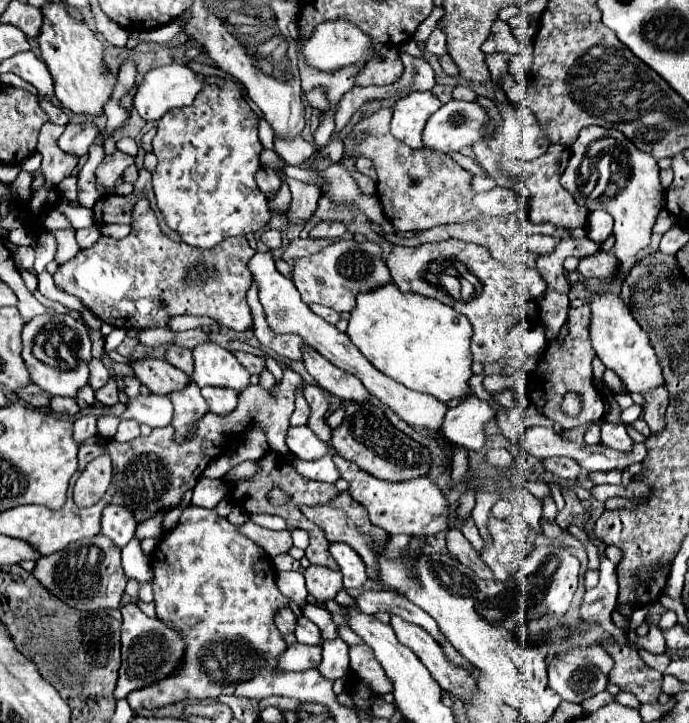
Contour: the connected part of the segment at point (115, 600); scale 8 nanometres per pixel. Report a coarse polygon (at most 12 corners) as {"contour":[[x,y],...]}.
{"contour":[[108,536],[36,560],[32,576],[76,610],[118,608],[126,576]]}

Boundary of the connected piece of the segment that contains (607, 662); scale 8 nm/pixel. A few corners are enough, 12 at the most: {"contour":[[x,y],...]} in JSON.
{"contour":[[602,646],[584,648],[602,672],[610,674],[614,660]]}

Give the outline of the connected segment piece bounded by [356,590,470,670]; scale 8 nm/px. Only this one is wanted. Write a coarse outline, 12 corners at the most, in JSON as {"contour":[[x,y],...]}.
{"contour":[[368,590],[356,596],[366,614],[388,612],[426,628],[458,666],[470,664],[446,642],[430,614],[394,590]]}

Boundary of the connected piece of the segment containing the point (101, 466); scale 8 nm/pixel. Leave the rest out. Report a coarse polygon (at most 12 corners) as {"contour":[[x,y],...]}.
{"contour":[[92,460],[74,486],[80,508],[98,502],[112,480],[112,460]]}

